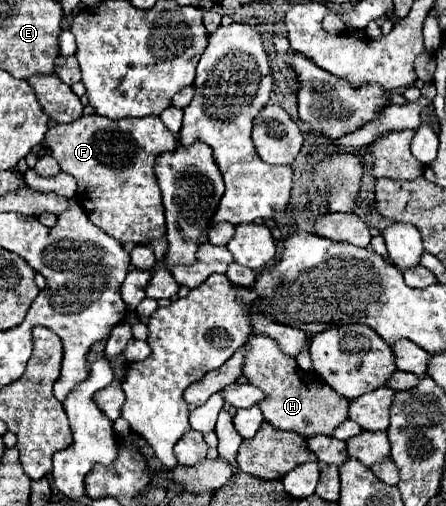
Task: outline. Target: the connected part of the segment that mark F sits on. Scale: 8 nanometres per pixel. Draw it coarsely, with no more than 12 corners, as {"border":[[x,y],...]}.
{"border":[[159,116],[55,124],[45,144],[121,244],[165,234]]}

